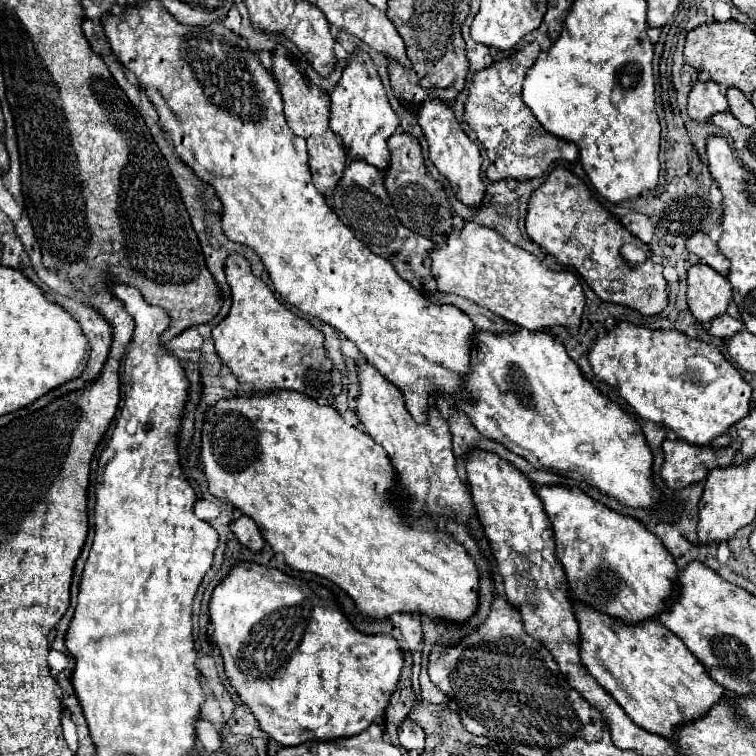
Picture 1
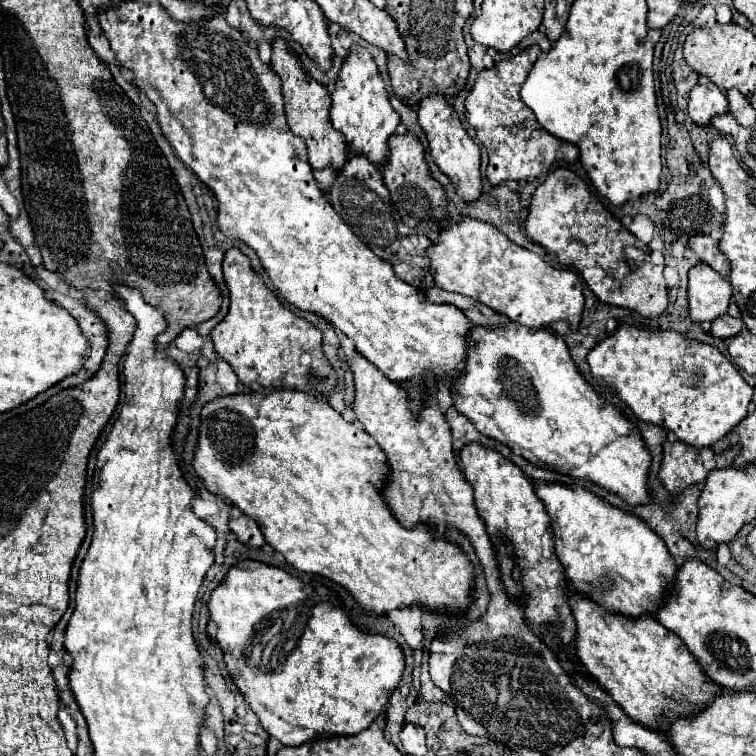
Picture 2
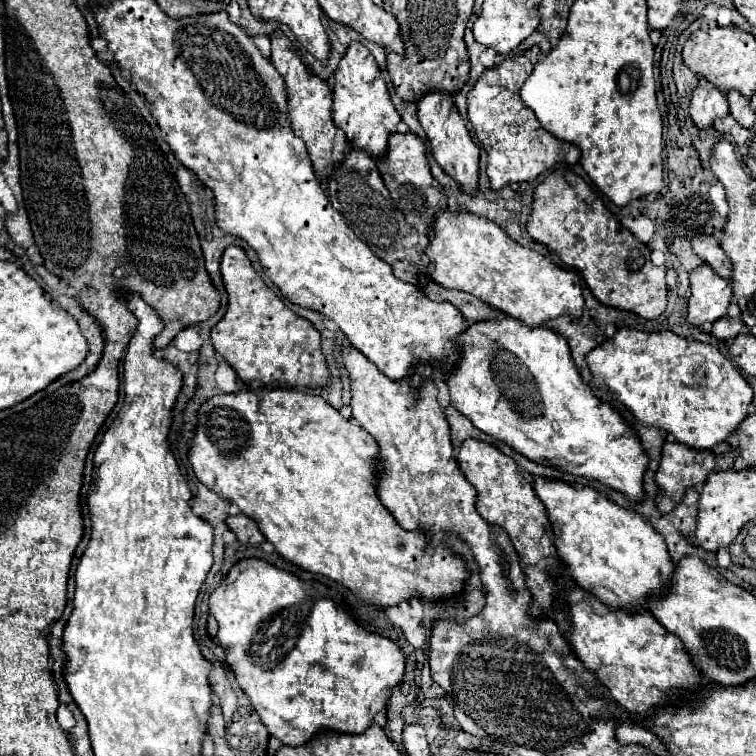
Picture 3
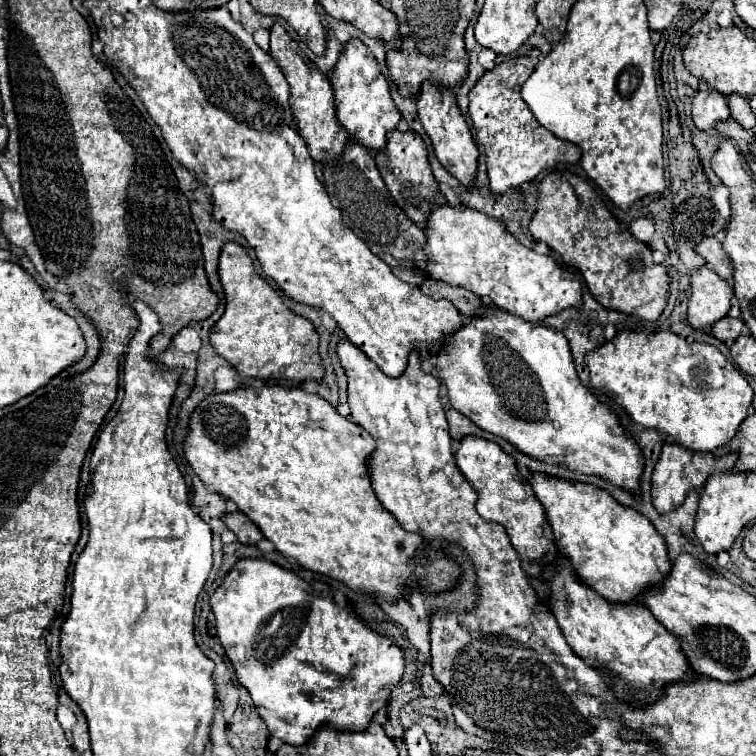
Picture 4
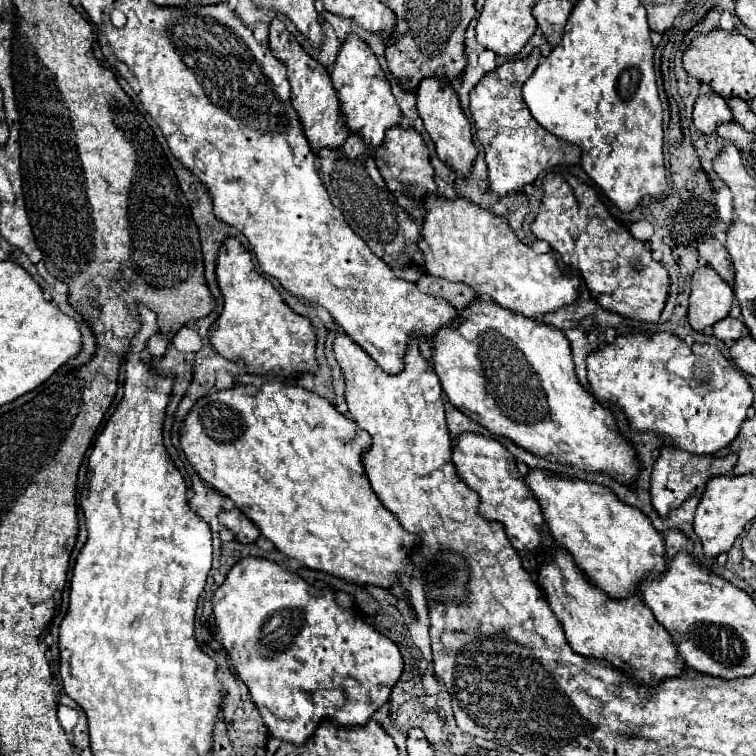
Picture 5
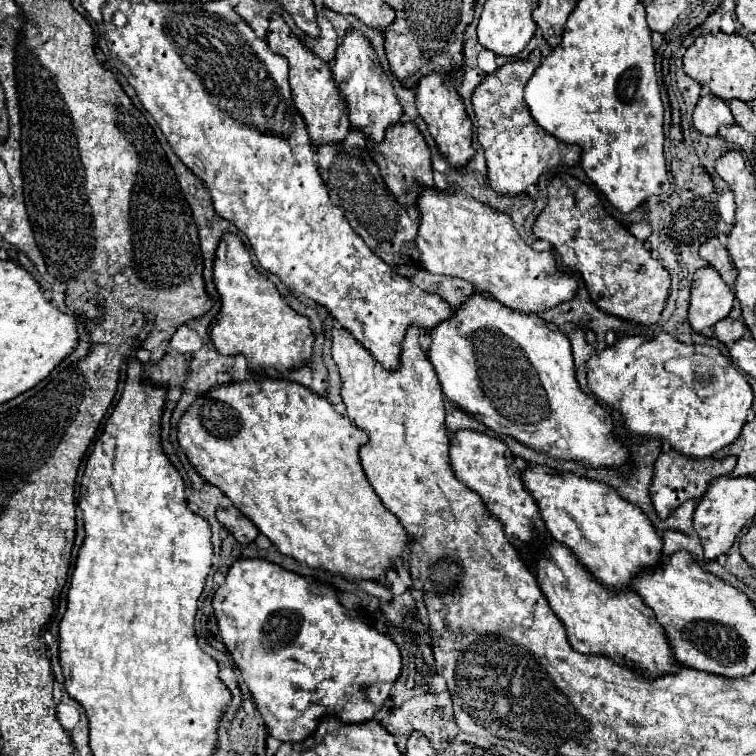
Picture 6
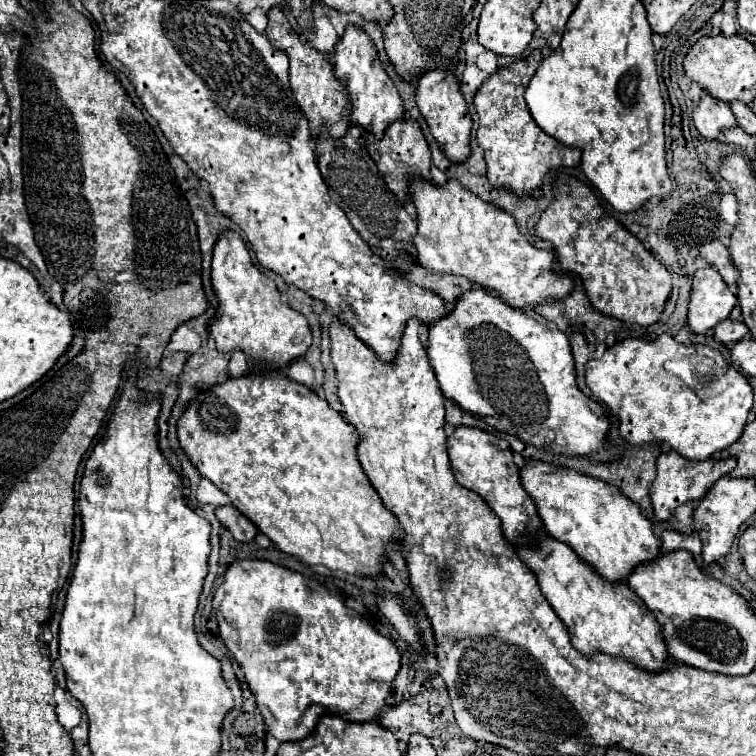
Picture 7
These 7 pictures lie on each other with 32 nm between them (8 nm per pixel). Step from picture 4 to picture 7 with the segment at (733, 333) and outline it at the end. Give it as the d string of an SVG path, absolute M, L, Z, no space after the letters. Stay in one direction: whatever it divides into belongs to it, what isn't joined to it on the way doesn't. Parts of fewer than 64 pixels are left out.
M728 318L728 320L724 320L724 322L714 326L714 336L722 344L732 346L734 342L738 342L738 340L748 336L748 326L744 322L740 322L740 320L730 320Z

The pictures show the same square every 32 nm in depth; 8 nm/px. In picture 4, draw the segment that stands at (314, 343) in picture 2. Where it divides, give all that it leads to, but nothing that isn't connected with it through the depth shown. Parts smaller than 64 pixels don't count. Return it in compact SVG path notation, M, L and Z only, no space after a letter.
M230 242L224 246L218 274L226 292L226 310L210 334L214 350L244 378L294 382L296 386L302 386L306 380L322 380L324 366L318 354L320 336L312 322L294 314L276 290L256 274L250 256L240 244Z

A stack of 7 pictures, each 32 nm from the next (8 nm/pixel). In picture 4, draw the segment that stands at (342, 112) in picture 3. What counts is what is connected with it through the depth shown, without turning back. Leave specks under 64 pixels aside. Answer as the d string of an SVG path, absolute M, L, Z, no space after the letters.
M350 40L344 46L344 52L332 70L332 88L336 98L336 120L348 132L348 136L368 150L382 150L386 144L386 134L398 126L402 116L392 102L388 82L382 76L378 62L360 40Z

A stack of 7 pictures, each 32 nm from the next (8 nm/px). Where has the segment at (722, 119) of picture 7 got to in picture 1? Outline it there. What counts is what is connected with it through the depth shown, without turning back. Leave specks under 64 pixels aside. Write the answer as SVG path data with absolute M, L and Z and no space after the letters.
M698 80L688 94L688 116L696 122L706 122L712 114L722 110L728 110L728 100L720 86L712 80Z

